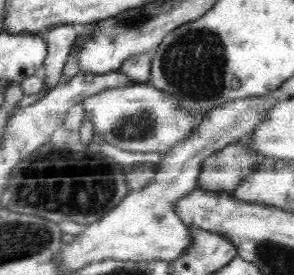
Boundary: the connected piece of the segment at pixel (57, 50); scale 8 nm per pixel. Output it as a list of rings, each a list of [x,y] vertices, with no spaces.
[[[54,24],[47,30],[44,40],[48,45],[48,54],[40,72],[46,78],[46,83],[41,93],[45,94],[61,82],[70,51],[78,36],[79,29],[74,24]]]

